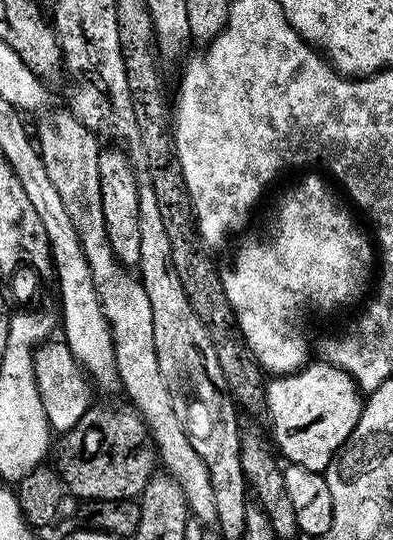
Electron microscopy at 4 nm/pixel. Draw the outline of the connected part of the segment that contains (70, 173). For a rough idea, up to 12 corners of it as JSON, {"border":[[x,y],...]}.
{"border":[[72,111],[35,128],[113,335],[120,385],[190,513],[215,490],[155,354],[151,302],[117,259],[98,137]]}

